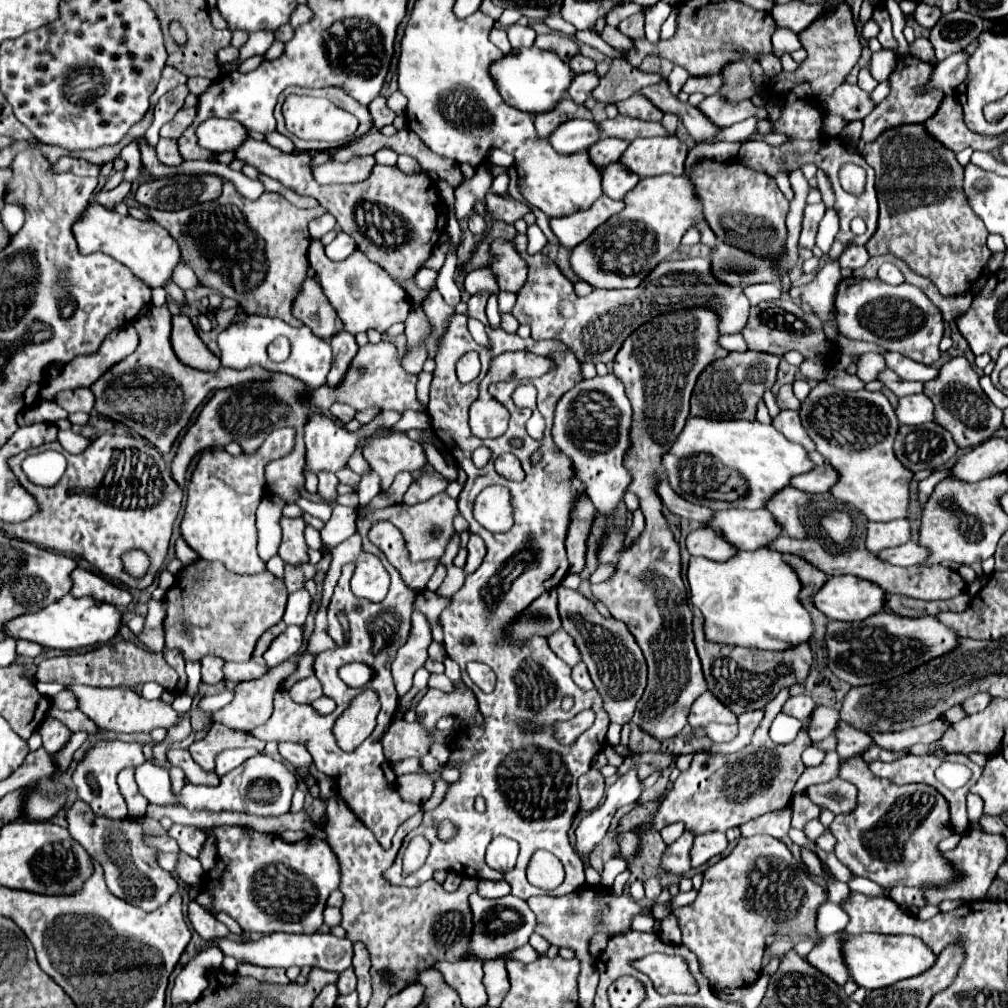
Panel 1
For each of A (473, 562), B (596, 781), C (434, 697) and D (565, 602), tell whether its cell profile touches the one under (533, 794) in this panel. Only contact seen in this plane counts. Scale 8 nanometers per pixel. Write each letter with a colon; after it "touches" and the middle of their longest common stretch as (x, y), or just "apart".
A: touches (485, 553)
B: touches (578, 790)
C: touches (478, 708)
D: touches (602, 704)

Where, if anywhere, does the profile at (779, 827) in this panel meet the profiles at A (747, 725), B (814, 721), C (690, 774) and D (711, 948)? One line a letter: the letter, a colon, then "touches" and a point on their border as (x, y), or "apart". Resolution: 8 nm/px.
A: apart
B: apart
C: touches (763, 815)
D: touches (762, 833)

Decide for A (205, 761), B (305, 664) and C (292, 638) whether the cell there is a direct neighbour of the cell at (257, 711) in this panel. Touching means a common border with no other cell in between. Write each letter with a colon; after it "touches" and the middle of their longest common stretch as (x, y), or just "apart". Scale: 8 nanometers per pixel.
A: touches (229, 727)
B: touches (291, 673)
C: touches (283, 661)

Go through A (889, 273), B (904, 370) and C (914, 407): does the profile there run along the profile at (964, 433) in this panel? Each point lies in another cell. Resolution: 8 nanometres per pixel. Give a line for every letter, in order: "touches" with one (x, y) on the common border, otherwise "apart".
A: apart
B: touches (933, 377)
C: touches (932, 403)

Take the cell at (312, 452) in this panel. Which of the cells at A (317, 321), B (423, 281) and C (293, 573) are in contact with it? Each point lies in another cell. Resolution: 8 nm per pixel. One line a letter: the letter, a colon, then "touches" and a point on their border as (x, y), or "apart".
A: apart
B: apart
C: apart

